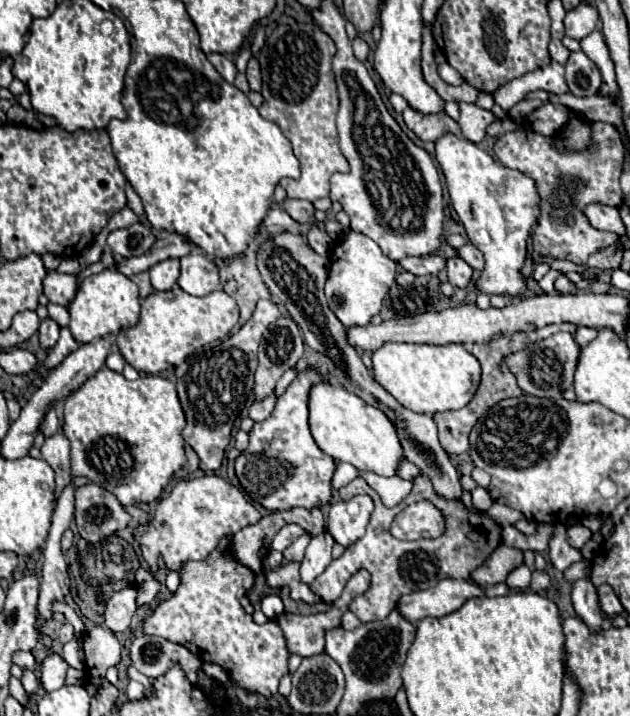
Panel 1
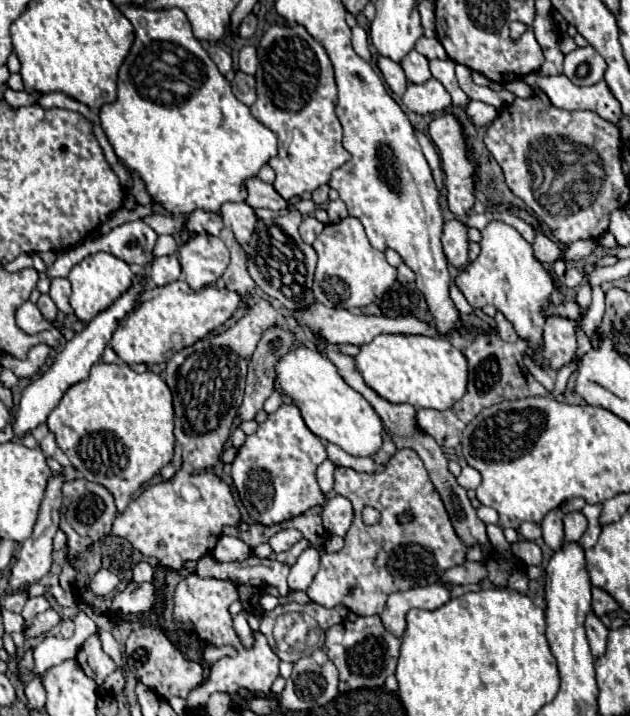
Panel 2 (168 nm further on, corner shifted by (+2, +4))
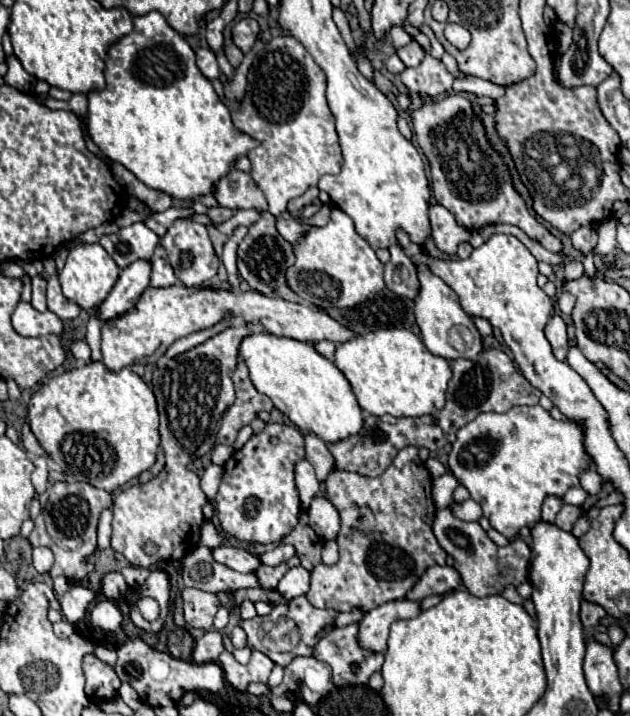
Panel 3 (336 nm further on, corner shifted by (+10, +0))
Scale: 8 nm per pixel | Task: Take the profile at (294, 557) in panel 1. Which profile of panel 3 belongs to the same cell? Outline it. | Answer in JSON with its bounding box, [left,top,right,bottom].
[255,556,299,590]

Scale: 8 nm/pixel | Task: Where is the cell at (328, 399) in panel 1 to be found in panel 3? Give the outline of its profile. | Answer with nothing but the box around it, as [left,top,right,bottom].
[239,334,363,442]

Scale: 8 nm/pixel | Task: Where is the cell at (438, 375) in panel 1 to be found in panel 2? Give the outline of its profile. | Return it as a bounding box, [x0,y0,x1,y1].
[355,334,467,410]

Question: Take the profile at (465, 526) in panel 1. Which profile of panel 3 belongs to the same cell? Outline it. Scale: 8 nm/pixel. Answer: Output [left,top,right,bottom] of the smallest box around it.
[307,446,445,612]

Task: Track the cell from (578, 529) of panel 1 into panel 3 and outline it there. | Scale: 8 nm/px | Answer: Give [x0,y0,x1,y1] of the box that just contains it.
[555,504,581,532]

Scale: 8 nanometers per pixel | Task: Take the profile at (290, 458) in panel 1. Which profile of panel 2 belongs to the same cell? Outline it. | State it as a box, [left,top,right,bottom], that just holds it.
[231,404,327,524]

